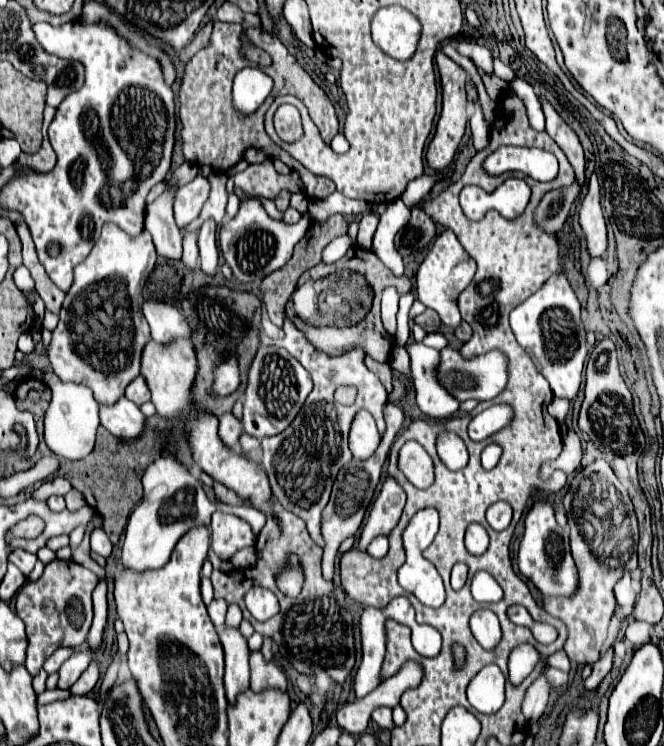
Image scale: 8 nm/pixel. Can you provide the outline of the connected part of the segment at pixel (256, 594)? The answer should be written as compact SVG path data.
M252 587L244 595L244 603L256 621L266 621L272 615L276 615L276 611L280 609L276 595L264 587Z

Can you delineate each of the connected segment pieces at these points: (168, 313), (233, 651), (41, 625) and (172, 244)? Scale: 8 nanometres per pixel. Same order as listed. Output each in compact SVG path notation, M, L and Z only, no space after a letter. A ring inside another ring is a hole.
M146 299L142 303L142 313L144 313L144 317L150 325L152 339L156 339L158 343L168 343L174 337L190 339L190 335L192 335L192 329L188 325L188 321L170 303L156 301L156 299Z
M224 629L220 633L224 647L226 667L224 667L224 687L226 699L230 705L236 703L236 697L249 688L250 666L248 645L238 629Z
M54 559L46 565L42 577L34 583L24 583L16 593L16 615L26 623L28 655L26 669L36 675L42 663L56 647L80 647L86 643L92 625L92 591L98 577L76 561Z
M168 187L152 205L146 209L144 227L152 233L154 245L158 255L168 259L182 257L182 233L172 219L172 201L174 201L174 187Z

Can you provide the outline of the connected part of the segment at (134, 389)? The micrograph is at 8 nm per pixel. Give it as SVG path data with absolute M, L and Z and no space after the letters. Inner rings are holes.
M136 377L128 387L126 387L126 393L124 393L130 401L134 401L136 405L142 405L146 401L150 401L150 391L148 391L148 385L144 383L144 377Z

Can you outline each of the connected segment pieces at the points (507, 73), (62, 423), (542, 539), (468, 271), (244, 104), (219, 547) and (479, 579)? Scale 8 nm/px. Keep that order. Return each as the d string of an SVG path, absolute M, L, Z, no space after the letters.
M494 59L494 73L496 73L498 77L502 77L504 81L508 81L508 83L516 77L516 73L514 73L506 63L502 63L500 59Z
M52 371L44 373L44 383L52 391L52 403L46 411L46 425L44 425L46 427L44 437L46 437L50 451L56 453L58 457L66 457L66 459L72 459L72 461L86 457L94 447L96 429L100 425L98 403L92 397L92 391L84 385L64 383Z
M536 501L526 515L526 531L518 551L518 569L520 575L530 579L546 597L572 597L578 589L578 569L570 555L568 531L562 531L562 527L556 523L550 503Z
M446 229L436 237L430 253L426 255L426 259L418 267L418 273L416 273L416 297L426 307L434 309L440 315L440 321L444 325L458 327L462 319L460 319L456 299L458 299L460 291L464 291L464 287L468 287L474 273L476 273L476 261L464 251L464 247L456 239L456 235L450 229Z
M246 67L234 77L232 103L240 115L252 115L270 95L272 79L258 67Z
M220 511L212 515L210 533L212 547L216 555L220 555L220 559L230 559L236 551L240 551L242 547L250 547L256 541L256 535L244 519Z
M478 571L472 577L470 591L472 591L472 597L480 603L492 603L502 599L502 587L496 583L496 579L488 571Z

